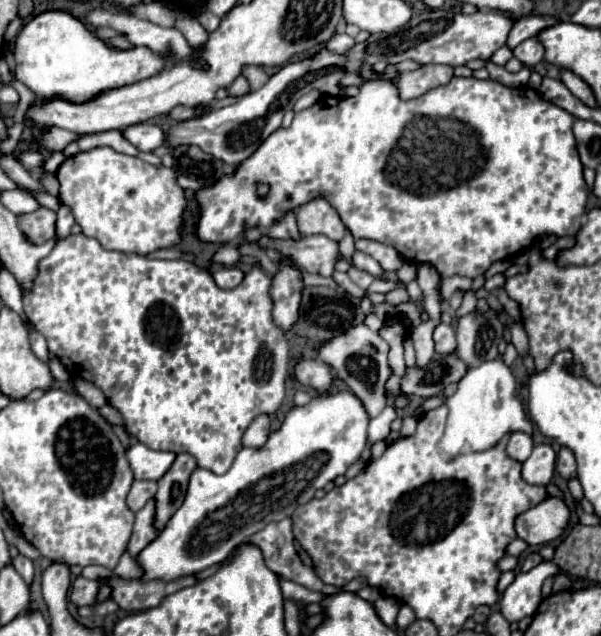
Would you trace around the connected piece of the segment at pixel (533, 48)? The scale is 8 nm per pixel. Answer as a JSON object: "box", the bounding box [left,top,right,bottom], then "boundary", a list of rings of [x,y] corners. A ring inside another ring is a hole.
{"box":[513,38,543,68],"boundary":[[[529,38],[525,42],[521,42],[517,48],[513,48],[513,56],[527,68],[533,68],[539,60],[543,60],[543,46],[535,40]]]}

